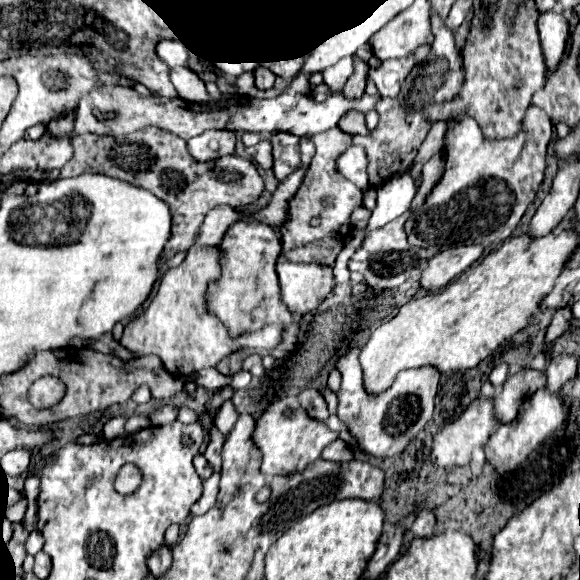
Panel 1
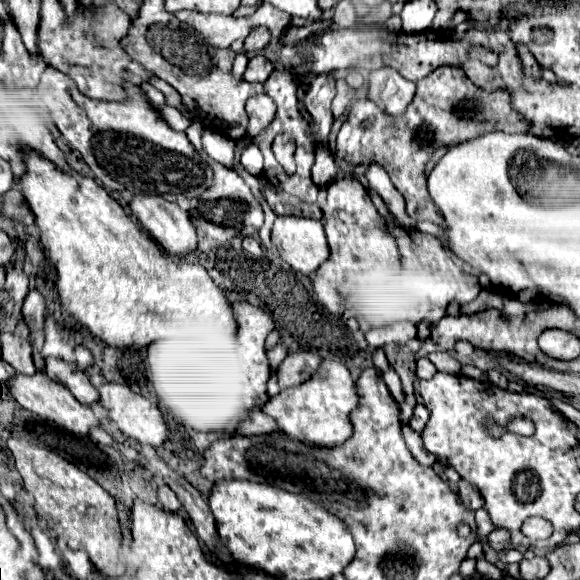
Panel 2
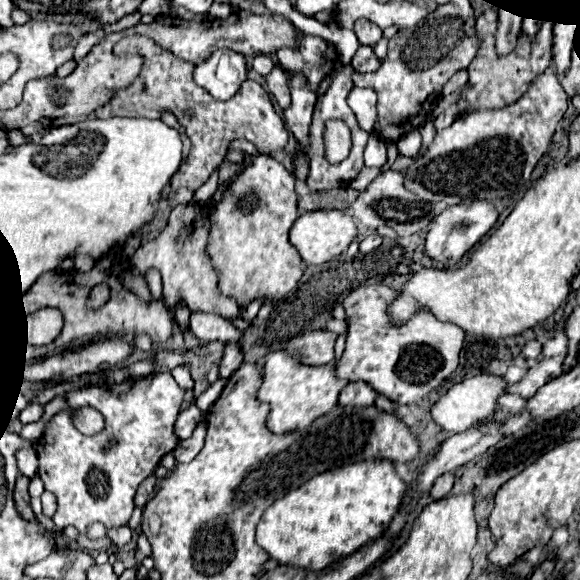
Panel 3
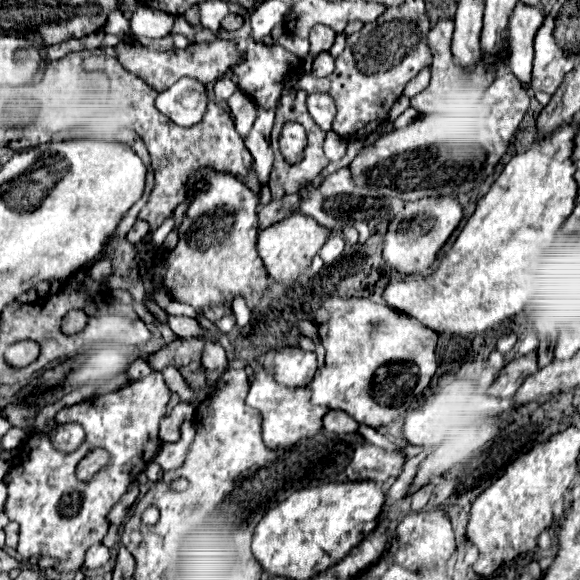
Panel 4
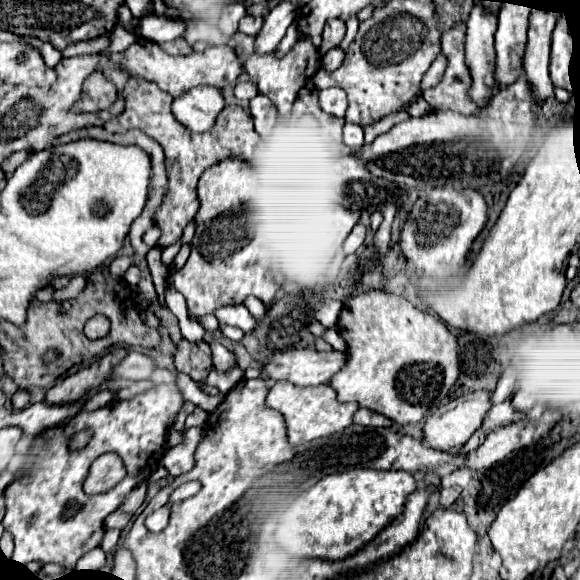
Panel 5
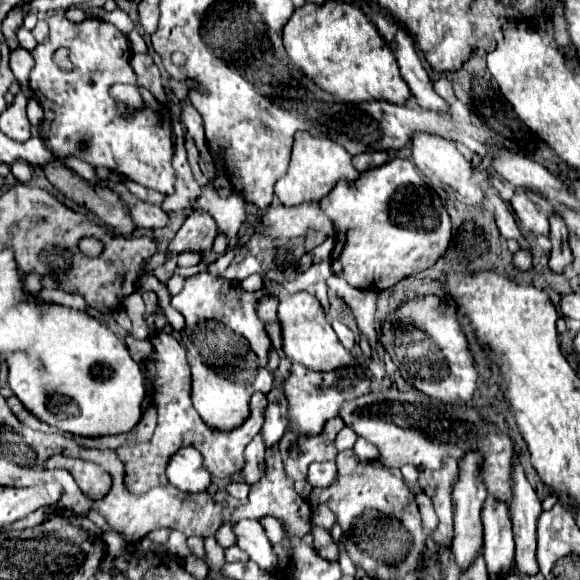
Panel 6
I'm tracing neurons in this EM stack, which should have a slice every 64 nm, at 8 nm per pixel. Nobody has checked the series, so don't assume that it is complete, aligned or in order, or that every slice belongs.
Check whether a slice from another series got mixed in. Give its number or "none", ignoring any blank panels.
none

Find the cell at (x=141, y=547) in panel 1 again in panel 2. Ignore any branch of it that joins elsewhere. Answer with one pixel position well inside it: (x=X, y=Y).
(x=533, y=476)

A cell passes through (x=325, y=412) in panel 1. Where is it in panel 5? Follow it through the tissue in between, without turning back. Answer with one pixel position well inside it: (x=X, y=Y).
(x=308, y=369)

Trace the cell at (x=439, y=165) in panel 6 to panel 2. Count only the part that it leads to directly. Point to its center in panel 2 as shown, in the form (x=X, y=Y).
(x=136, y=418)

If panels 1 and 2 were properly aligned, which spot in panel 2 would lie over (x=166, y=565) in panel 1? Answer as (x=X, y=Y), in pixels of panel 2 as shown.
(x=460, y=510)

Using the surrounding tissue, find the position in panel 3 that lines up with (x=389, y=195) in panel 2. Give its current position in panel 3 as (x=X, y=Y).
(x=226, y=168)

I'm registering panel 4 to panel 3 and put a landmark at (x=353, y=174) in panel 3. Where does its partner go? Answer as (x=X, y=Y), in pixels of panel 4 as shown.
(x=313, y=176)

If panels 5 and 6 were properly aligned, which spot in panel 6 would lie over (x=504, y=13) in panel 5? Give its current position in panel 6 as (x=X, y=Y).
(x=490, y=576)

